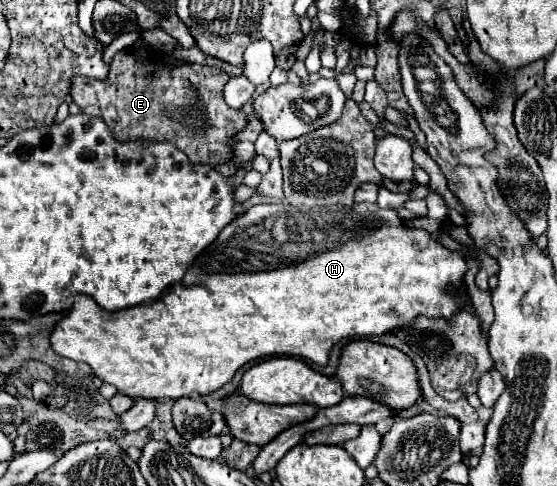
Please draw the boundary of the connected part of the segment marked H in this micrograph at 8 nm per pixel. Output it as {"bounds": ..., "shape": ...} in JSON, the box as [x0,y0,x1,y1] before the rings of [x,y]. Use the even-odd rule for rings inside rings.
{"bounds":[50,204,468,400],"shape":[[[260,204],[252,206],[246,210],[236,224],[230,224],[224,228],[224,232],[218,236],[202,256],[192,264],[190,272],[186,278],[174,286],[170,286],[156,302],[142,304],[142,306],[132,306],[126,310],[118,312],[106,312],[100,308],[90,296],[74,296],[72,308],[58,320],[58,324],[50,332],[50,344],[52,350],[64,358],[76,360],[76,362],[86,362],[92,368],[92,374],[98,376],[102,382],[108,382],[118,388],[120,394],[130,396],[130,398],[146,398],[146,400],[164,400],[164,398],[184,398],[192,394],[208,394],[220,388],[222,384],[230,382],[236,374],[238,368],[242,368],[250,360],[258,358],[268,358],[268,356],[292,356],[292,358],[302,358],[310,360],[314,364],[324,366],[328,360],[328,352],[332,344],[340,342],[342,338],[356,336],[356,338],[366,338],[366,336],[380,336],[396,326],[402,326],[416,316],[428,316],[428,318],[452,318],[460,306],[464,306],[464,300],[458,296],[458,302],[446,294],[446,284],[454,284],[456,290],[460,288],[460,278],[466,274],[468,266],[464,258],[458,252],[450,252],[448,248],[440,246],[426,230],[416,230],[416,228],[404,228],[402,220],[394,210],[384,210],[378,204],[354,204],[352,208],[290,208],[290,204]]]}

